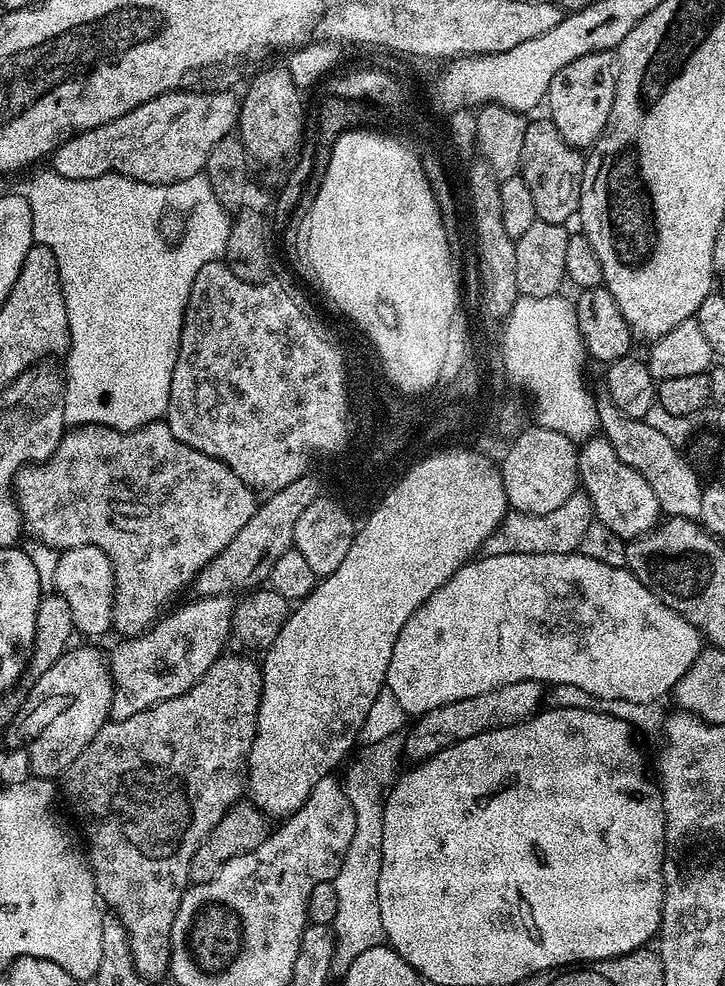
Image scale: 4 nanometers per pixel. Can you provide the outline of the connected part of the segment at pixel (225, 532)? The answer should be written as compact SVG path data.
M153 422L143 424L140 428L133 428L131 432L119 432L117 428L103 428L101 424L86 424L76 426L73 430L65 431L60 444L54 450L54 454L38 464L29 464L17 472L14 479L14 495L16 505L20 507L22 528L31 539L41 540L46 546L63 550L74 546L98 546L107 554L112 563L112 569L116 574L116 586L124 586L124 606L126 608L138 608L138 620L142 620L142 630L148 631L157 620L165 615L168 603L179 594L183 588L187 589L195 580L196 575L212 561L215 556L222 554L226 546L250 522L250 518L256 513L258 507L257 493L248 488L232 473L220 460L212 456L202 454L174 438L167 422Z

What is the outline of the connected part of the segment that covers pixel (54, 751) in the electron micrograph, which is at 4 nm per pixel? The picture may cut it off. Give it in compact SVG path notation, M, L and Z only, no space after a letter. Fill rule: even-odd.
M84 642L81 648L69 647L62 658L54 662L52 672L61 672L64 680L47 681L48 688L42 689L36 700L36 713L29 718L24 728L28 735L28 759L44 772L53 768L57 774L63 773L110 719L114 687L110 660L105 653L103 656L98 649L88 644L91 643Z

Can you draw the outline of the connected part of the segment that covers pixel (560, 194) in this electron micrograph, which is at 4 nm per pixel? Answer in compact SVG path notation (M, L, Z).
M551 119L532 120L526 126L526 138L522 142L522 162L519 175L530 186L534 197L536 219L542 222L564 224L577 215L580 207L580 183L584 173L585 153L570 146L553 126Z

